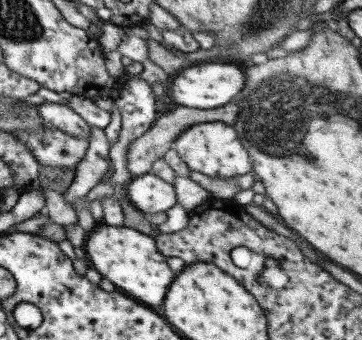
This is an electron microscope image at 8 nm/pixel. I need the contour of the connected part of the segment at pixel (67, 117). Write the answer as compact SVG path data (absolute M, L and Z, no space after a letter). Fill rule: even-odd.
M44 102L36 105L36 113L47 121L50 127L63 130L72 136L84 137L89 141L90 125L65 104Z

